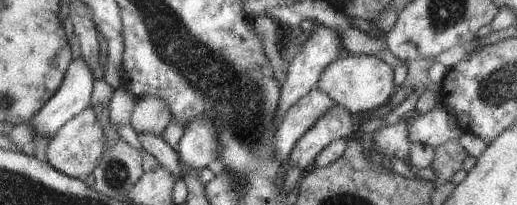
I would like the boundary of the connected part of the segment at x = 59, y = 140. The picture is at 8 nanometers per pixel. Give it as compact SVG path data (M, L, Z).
M87 105L83 111L65 121L49 138L45 147L45 161L55 171L83 181L99 163L103 149L105 149L103 124L96 119L93 108Z

